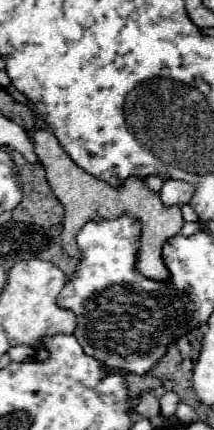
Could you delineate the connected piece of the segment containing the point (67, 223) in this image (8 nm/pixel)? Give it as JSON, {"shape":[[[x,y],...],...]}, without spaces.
{"shape":[[[35,130],[33,146],[35,146],[35,154],[39,156],[45,172],[47,172],[47,182],[49,182],[53,194],[59,198],[59,202],[65,208],[63,232],[61,232],[61,246],[63,246],[65,254],[69,254],[73,258],[81,256],[81,252],[77,250],[77,244],[75,244],[75,236],[77,236],[77,230],[81,230],[81,226],[89,218],[117,218],[117,214],[133,214],[133,218],[137,218],[143,226],[141,228],[141,248],[137,254],[137,270],[153,280],[169,278],[169,272],[165,270],[165,264],[161,262],[161,246],[171,236],[175,236],[183,226],[183,216],[177,206],[165,206],[161,202],[159,194],[151,192],[147,188],[145,180],[139,176],[129,176],[127,180],[123,180],[123,184],[119,188],[93,178],[67,156],[67,152],[59,146],[57,138],[49,130]]]}

